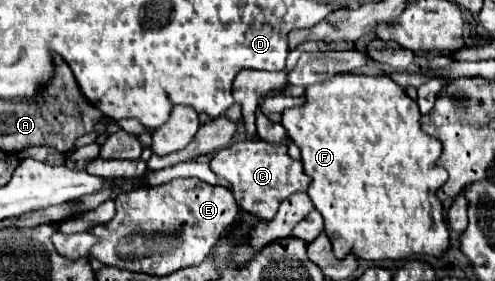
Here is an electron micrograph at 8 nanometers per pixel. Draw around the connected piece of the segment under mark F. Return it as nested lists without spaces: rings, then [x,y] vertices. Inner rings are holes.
[[[338,74],[334,78],[328,78],[324,82],[318,82],[314,86],[308,86],[304,92],[304,102],[300,106],[294,106],[290,110],[282,112],[282,126],[288,130],[288,136],[292,138],[292,142],[302,150],[302,164],[304,164],[304,172],[312,178],[310,188],[308,188],[308,196],[314,202],[316,210],[320,210],[322,218],[324,218],[324,230],[330,236],[330,240],[342,240],[346,250],[334,250],[336,258],[344,258],[348,252],[354,252],[358,258],[364,260],[404,260],[410,258],[414,254],[434,254],[440,256],[446,248],[448,248],[448,228],[444,224],[444,216],[442,216],[442,204],[436,198],[436,190],[444,184],[444,180],[448,178],[446,170],[442,166],[438,166],[438,158],[442,154],[442,144],[440,140],[428,136],[422,130],[420,124],[420,110],[416,100],[412,100],[406,90],[402,86],[398,86],[390,76],[380,74],[380,76],[366,76],[366,74]]]

